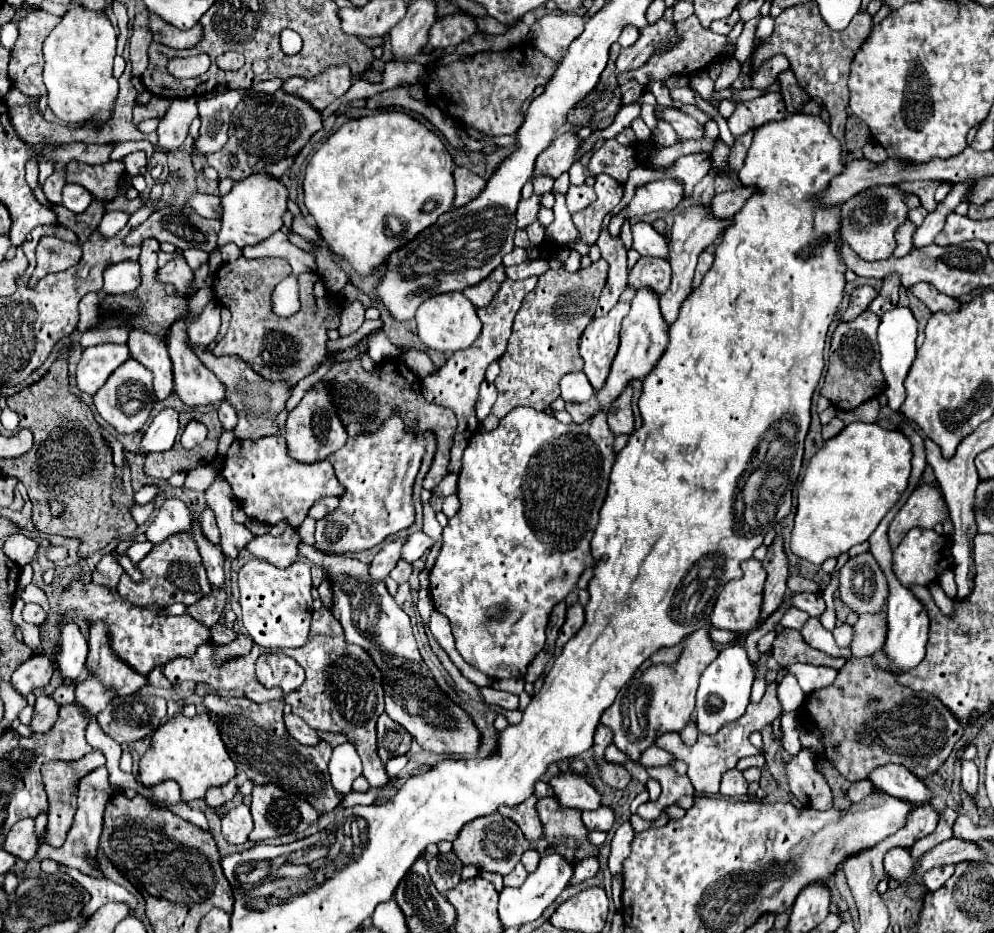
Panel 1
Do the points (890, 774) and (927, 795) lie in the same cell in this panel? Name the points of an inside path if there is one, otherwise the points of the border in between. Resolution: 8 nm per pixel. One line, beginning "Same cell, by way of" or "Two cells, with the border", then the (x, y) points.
Same cell, by way of (901, 791)

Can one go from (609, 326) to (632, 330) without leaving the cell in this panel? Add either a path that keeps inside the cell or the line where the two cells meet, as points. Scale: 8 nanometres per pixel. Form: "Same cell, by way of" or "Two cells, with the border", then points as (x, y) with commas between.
Two cells, with the border (598, 390), (601, 390), (603, 385), (606, 385), (607, 377), (611, 372), (611, 365), (619, 350), (622, 322), (629, 314), (630, 303)

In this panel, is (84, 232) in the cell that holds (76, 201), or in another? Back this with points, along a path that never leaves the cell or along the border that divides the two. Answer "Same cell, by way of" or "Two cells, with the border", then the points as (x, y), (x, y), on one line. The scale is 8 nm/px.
Two cells, with the border (62, 204), (72, 212), (84, 213), (89, 208), (89, 205), (94, 201), (94, 199)

